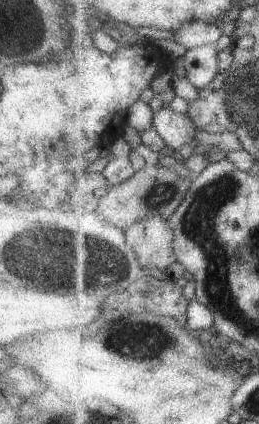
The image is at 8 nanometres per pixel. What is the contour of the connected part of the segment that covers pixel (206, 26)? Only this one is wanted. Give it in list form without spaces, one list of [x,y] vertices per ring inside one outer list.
[[[193,19],[191,23],[185,23],[183,27],[172,31],[174,40],[183,45],[187,50],[196,46],[216,43],[222,31],[215,23],[209,23],[200,19]]]

